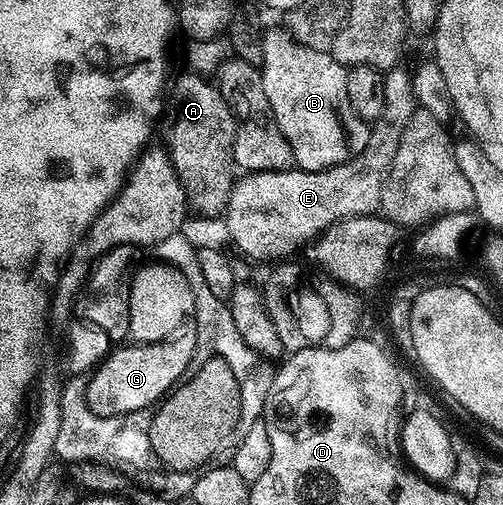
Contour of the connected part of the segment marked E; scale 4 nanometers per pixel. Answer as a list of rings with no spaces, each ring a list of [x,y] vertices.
[[[397,64],[391,70],[383,71],[382,77],[382,116],[371,123],[366,140],[366,148],[358,156],[348,162],[332,166],[329,170],[302,170],[289,168],[287,170],[257,170],[244,172],[232,183],[230,200],[226,211],[228,218],[228,234],[232,242],[248,258],[257,258],[260,262],[268,262],[271,258],[288,260],[295,250],[304,245],[312,244],[327,232],[336,222],[346,221],[352,217],[362,217],[364,214],[375,214],[380,209],[380,189],[384,179],[392,167],[394,156],[398,152],[398,144],[404,135],[404,126],[412,119],[418,109],[417,83],[413,75],[403,70],[403,65]]]

